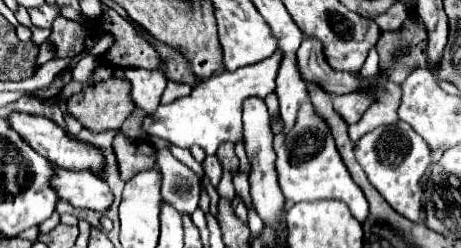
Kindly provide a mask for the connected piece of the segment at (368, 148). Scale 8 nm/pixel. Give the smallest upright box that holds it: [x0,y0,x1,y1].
[355,121,431,221]

